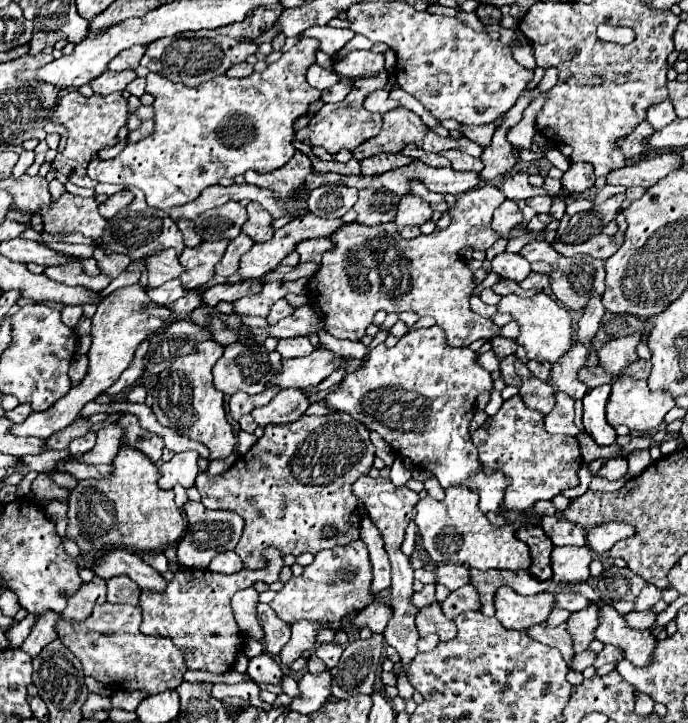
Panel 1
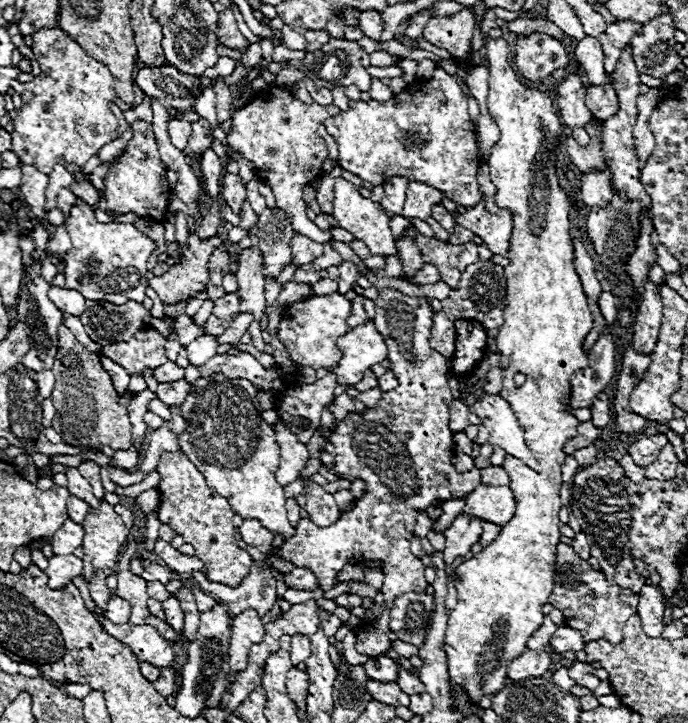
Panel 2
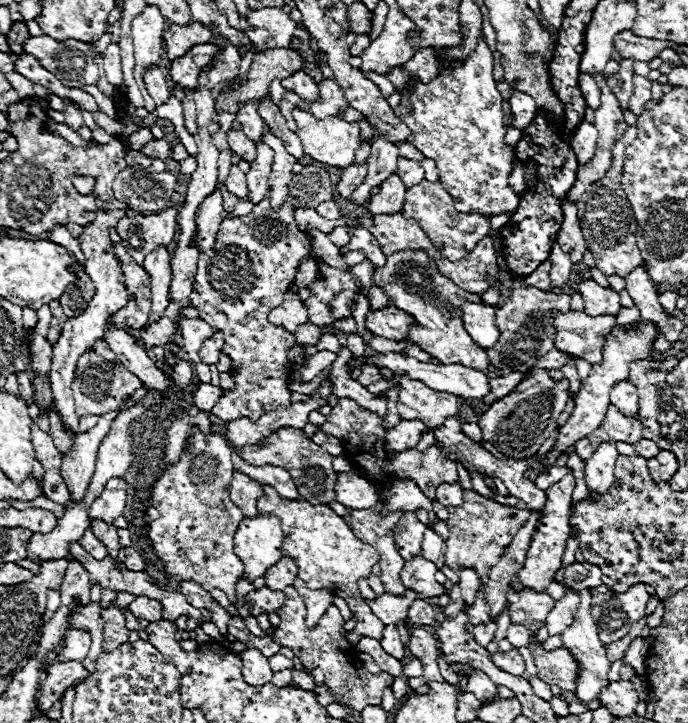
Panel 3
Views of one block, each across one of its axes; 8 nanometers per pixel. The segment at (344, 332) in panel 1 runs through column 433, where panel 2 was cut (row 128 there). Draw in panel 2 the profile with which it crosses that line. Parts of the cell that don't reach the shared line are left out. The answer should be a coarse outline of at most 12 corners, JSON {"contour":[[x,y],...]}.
{"contour":[[264,90],[236,110],[228,144],[254,162],[296,234],[330,242],[302,188],[328,148],[316,130],[340,114]]}

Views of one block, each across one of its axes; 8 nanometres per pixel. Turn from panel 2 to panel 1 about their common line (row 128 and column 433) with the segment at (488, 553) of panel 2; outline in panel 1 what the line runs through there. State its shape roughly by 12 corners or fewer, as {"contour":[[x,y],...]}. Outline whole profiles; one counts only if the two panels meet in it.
{"contour":[[478,496],[422,498],[414,522],[436,564],[528,570],[514,526],[494,530]]}

